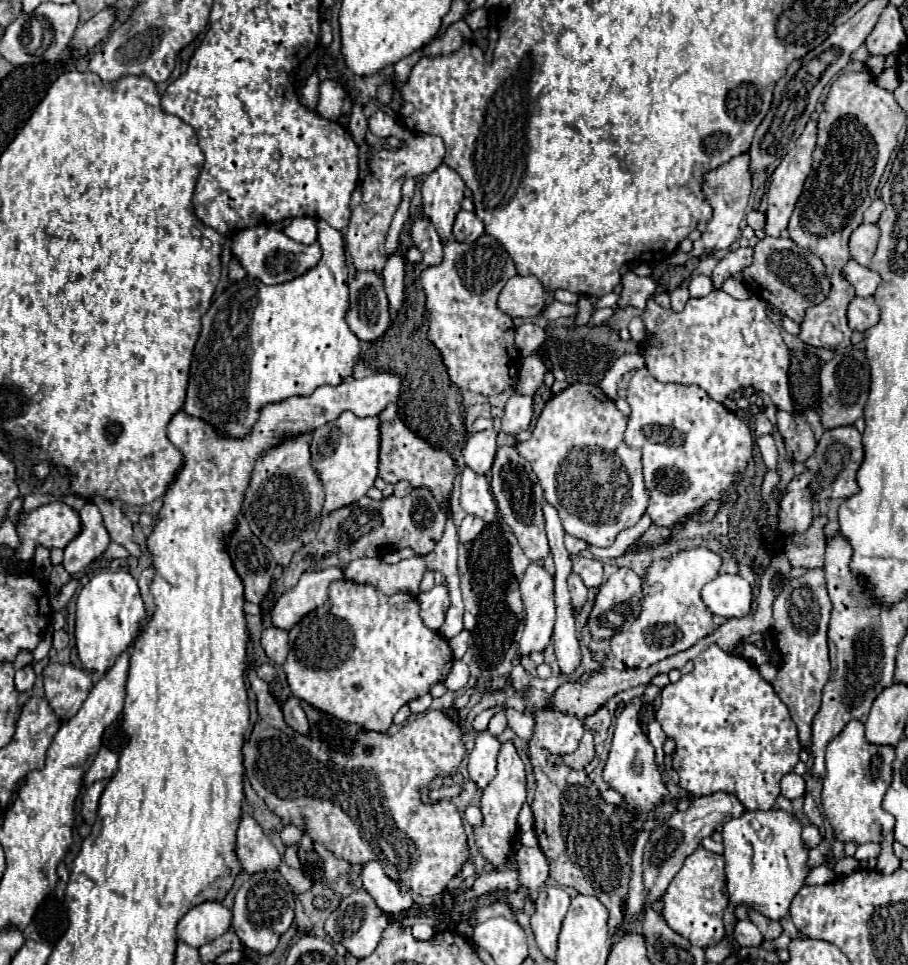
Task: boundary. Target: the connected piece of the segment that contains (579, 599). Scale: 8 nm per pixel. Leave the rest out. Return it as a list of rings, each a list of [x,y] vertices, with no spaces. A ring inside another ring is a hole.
[[[576,573],[568,575],[568,591],[572,595],[572,611],[576,615],[582,609],[582,605],[586,603],[586,599],[588,599],[588,589],[586,589],[586,585],[582,583],[582,579]]]

